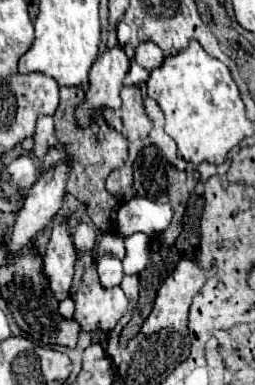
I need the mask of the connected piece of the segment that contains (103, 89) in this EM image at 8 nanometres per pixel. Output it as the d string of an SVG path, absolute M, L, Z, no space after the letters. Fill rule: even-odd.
M122 47L106 49L90 69L86 99L76 107L78 127L90 127L92 115L102 109L120 107L120 91L128 73L128 59Z

